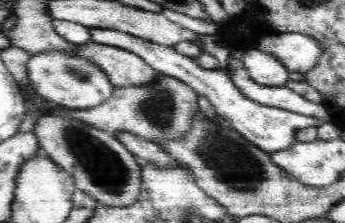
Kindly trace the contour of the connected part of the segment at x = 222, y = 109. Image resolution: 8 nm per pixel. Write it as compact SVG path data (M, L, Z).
M93 26L88 29L90 29L90 37L92 37L92 41L95 43L120 47L124 50L135 52L142 60L145 60L151 67L154 67L154 70L161 74L173 76L190 86L190 88L193 88L199 97L203 96L210 101L217 114L223 117L229 126L236 129L249 141L252 141L258 148L268 153L284 150L291 144L294 144L297 141L297 132L299 130L308 127L318 127L324 123L318 117L274 108L273 106L263 105L250 99L234 84L228 73L223 72L220 68L204 69L194 59L178 53L174 47L154 44L119 30L93 28Z

